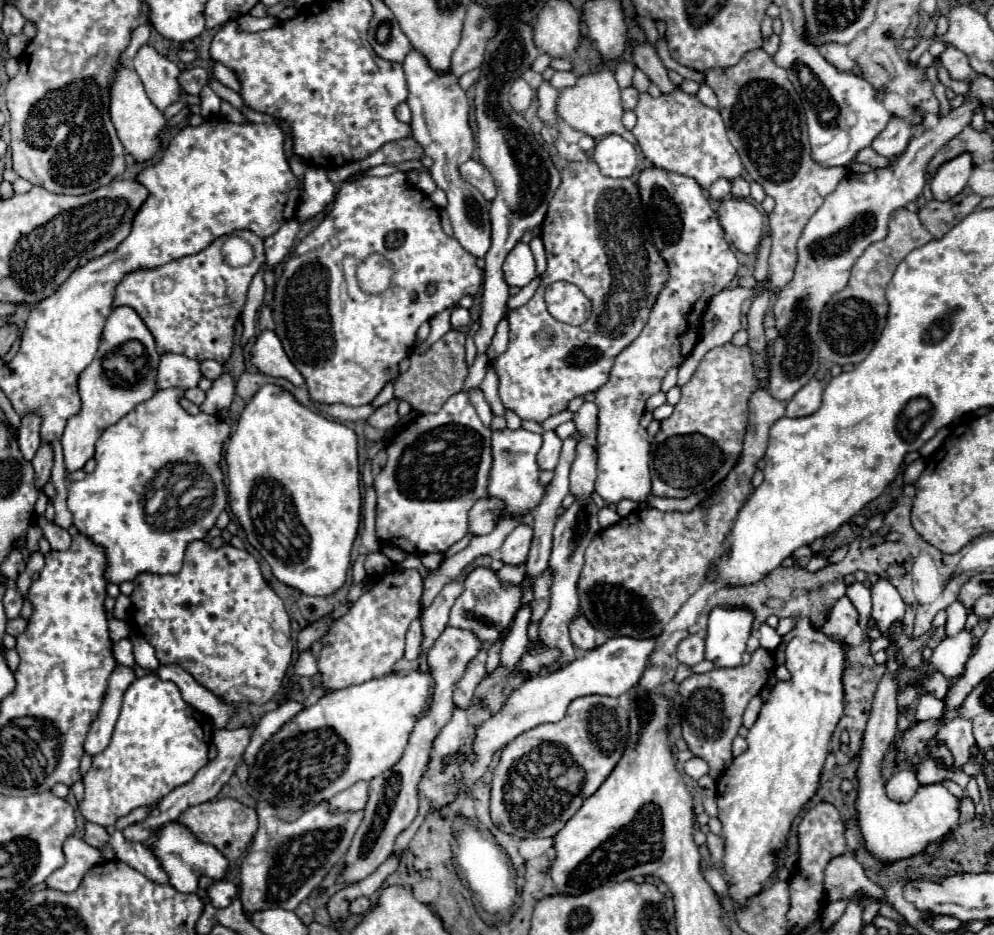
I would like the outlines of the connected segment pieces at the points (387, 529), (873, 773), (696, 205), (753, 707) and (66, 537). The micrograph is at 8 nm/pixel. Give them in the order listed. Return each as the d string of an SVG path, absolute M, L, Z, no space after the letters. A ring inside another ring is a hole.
M458 392L454 396L450 396L446 400L446 404L440 408L440 412L436 414L420 414L418 418L414 418L406 428L402 428L394 438L392 438L392 444L388 444L386 452L388 452L388 462L386 466L382 468L382 472L378 474L378 504L376 504L376 538L382 542L382 544L388 544L388 546L398 546L400 550L404 550L406 554L414 554L414 556L420 556L420 554L426 554L426 552L446 552L452 544L456 544L466 532L468 532L468 512L470 508L474 506L476 500L480 498L488 498L488 480L490 480L490 468L492 468L492 448L490 448L490 436L492 436L492 430L488 426L482 424L482 420L478 418L474 406L470 404L468 400L468 392Z
M890 642L890 646L886 648L886 654L888 654L886 672L876 690L870 720L864 732L864 746L860 752L860 768L858 768L860 792L858 792L856 810L858 810L858 826L864 836L868 852L880 858L882 862L892 862L892 860L908 858L908 856L922 852L922 848L928 842L944 836L950 828L954 828L958 824L958 814L956 814L958 798L952 796L940 784L920 786L916 796L906 804L892 802L886 796L884 782L880 776L880 760L896 736L896 716L898 716L896 698L898 698L898 676L900 676L900 666L902 666L896 656L898 654L896 642Z
M648 166L638 172L636 186L640 192L642 208L648 216L648 224L652 230L652 240L660 256L664 258L668 266L668 280L664 282L664 288L660 290L652 310L650 318L640 332L640 336L616 356L616 362L610 370L610 378L604 386L600 386L594 394L594 402L598 406L598 478L596 478L596 492L608 502L618 504L622 498L642 502L650 496L650 470L648 470L648 458L650 458L650 442L646 430L640 426L640 418L646 412L646 400L660 390L660 384L670 368L678 368L684 364L684 360L692 354L694 346L700 340L700 320L708 306L708 302L722 290L728 288L728 284L736 278L738 260L730 248L730 244L724 238L724 230L718 224L716 212L710 206L710 198L706 196L704 188L688 176L666 172L658 166Z
M752 698L752 702L748 704L748 708L744 712L744 726L752 728L756 718L758 718L758 714L760 714L760 702L756 702L756 698Z
M38 516L38 526L42 528L44 538L50 542L52 550L68 550L70 542L72 542L68 530L64 530L64 528L60 528L60 526L48 522L46 516Z

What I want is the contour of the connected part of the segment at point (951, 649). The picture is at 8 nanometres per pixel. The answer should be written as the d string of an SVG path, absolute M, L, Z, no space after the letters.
M962 630L954 638L944 638L938 648L934 650L932 658L926 662L926 670L920 676L922 680L926 678L926 672L930 670L940 670L946 678L956 678L962 674L966 660L972 654L972 634Z

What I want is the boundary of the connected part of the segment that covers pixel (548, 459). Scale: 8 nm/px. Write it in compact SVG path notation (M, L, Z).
M536 430L544 436L544 444L538 452L538 466L540 470L554 470L556 462L560 458L560 448L562 448L562 440L554 434L554 432L546 432L546 430Z

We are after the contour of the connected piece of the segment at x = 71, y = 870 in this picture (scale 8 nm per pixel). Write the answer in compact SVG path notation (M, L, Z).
M70 836L62 848L64 848L66 864L48 876L46 886L60 892L74 892L82 882L84 872L100 864L104 858L96 848L88 846L84 840L78 840L74 836Z

